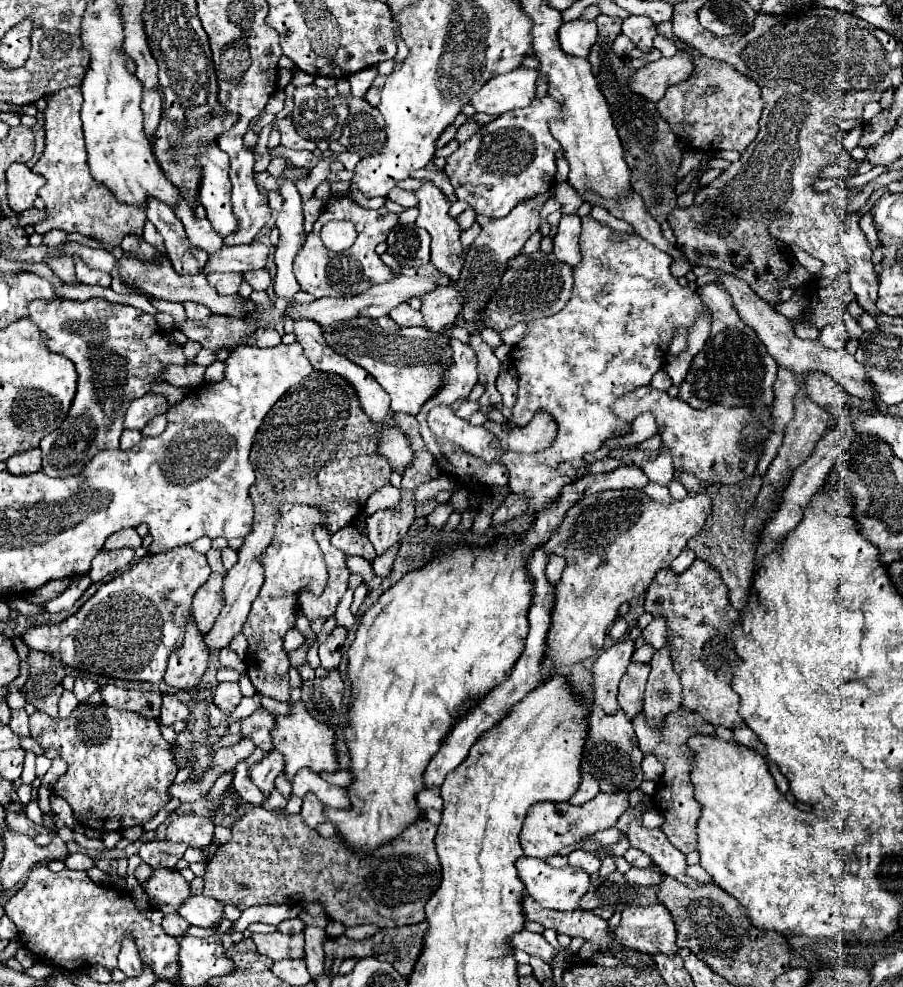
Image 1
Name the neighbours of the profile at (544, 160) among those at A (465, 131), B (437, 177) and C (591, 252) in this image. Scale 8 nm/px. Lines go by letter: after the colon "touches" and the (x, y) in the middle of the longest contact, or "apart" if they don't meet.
A: touches (471, 135)
B: touches (451, 184)
C: apart

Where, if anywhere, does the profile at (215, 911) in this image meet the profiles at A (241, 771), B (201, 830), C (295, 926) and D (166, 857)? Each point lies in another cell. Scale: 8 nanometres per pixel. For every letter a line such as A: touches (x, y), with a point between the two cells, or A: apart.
A: apart
B: apart
C: apart
D: apart

